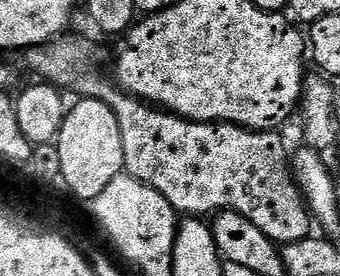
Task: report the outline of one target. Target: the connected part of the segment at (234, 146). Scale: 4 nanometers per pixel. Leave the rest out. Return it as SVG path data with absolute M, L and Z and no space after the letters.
M64 34L47 40L44 44L26 49L23 60L37 72L40 81L54 84L68 93L76 92L76 97L100 100L117 114L117 126L121 126L121 150L126 175L137 178L145 186L157 190L174 206L176 213L191 218L207 218L227 209L244 215L261 229L276 245L292 244L312 235L313 217L307 211L303 194L291 174L289 148L275 130L252 130L240 128L238 124L226 122L196 122L185 120L166 110L160 110L130 93L124 92L110 75L103 73L103 48L86 40L83 36Z

